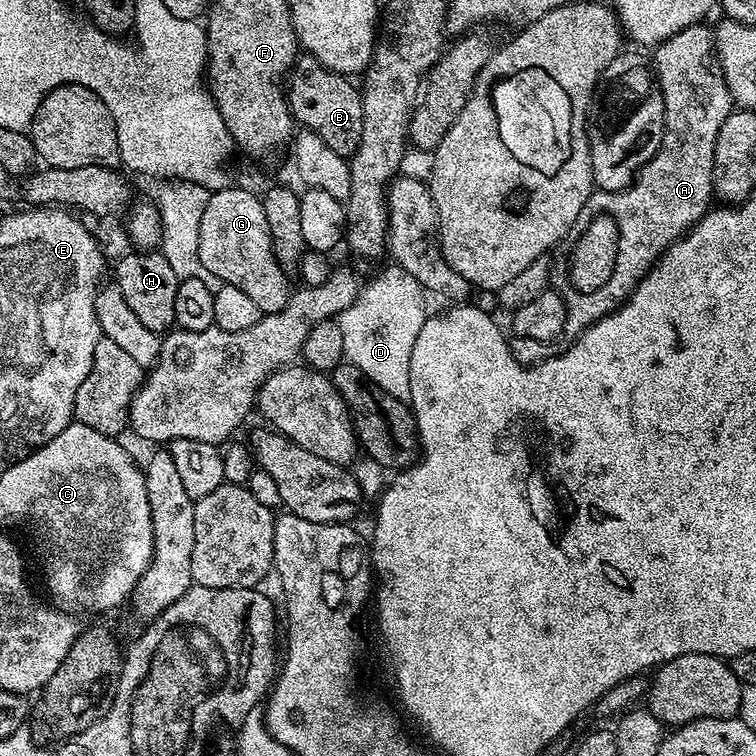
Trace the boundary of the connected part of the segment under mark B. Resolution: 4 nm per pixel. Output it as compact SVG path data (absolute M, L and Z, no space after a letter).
M307 54L297 59L286 77L288 108L292 112L293 121L300 123L301 120L304 123L301 125L317 132L330 150L341 154L356 151L364 129L362 92L352 83L349 77L341 76L339 72L322 66L322 62Z

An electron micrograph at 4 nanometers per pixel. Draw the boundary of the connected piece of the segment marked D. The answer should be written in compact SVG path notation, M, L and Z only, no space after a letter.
M389 266L369 285L361 287L356 301L338 317L345 361L358 366L386 394L405 402L410 401L410 354L414 354L414 341L426 319L424 299L425 290L414 274Z

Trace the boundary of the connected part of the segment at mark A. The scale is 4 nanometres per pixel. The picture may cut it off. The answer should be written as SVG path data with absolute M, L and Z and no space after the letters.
M704 22L691 24L655 49L654 75L664 99L664 137L654 158L644 164L632 183L624 189L628 196L623 192L612 192L612 200L608 200L608 208L616 208L612 220L615 221L620 235L618 258L614 274L610 274L602 294L584 294L579 297L580 316L584 322L595 322L615 312L651 272L664 252L681 236L688 235L693 226L713 207L714 142L718 142L718 130L722 130L722 122L726 122L726 118L734 110L734 105L714 51L713 29L708 29L706 25Z

